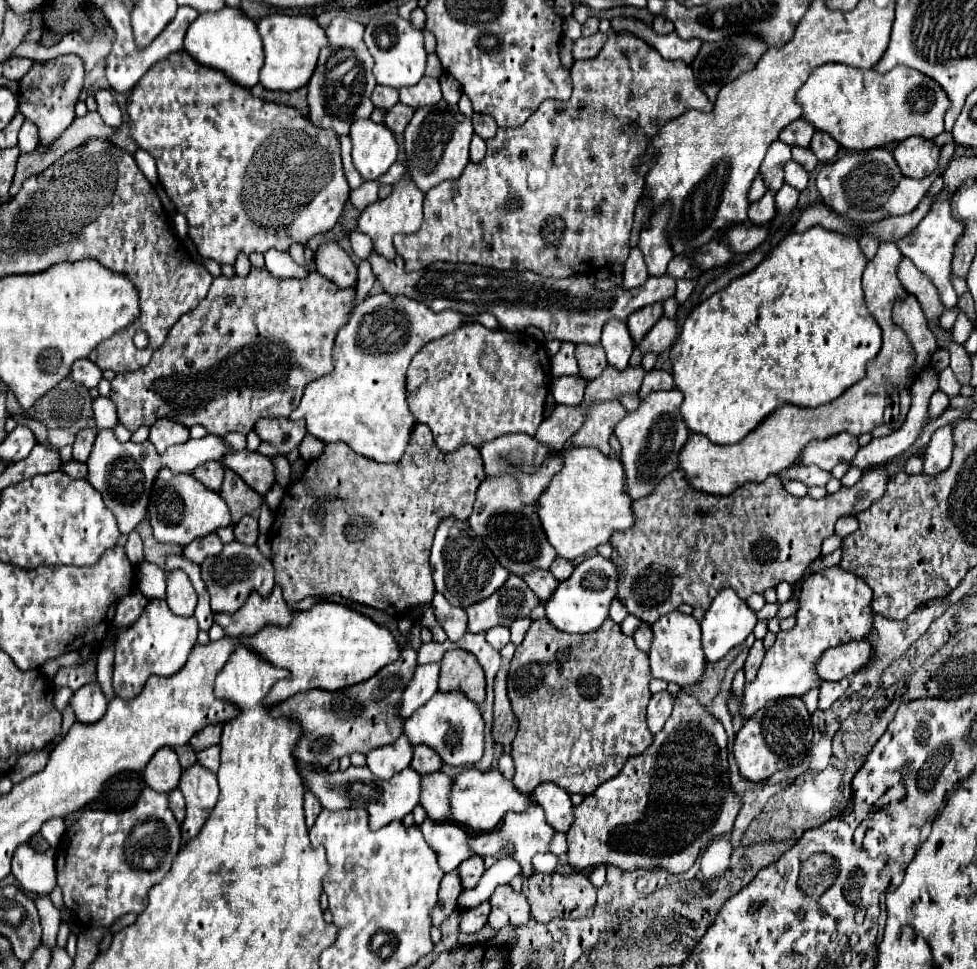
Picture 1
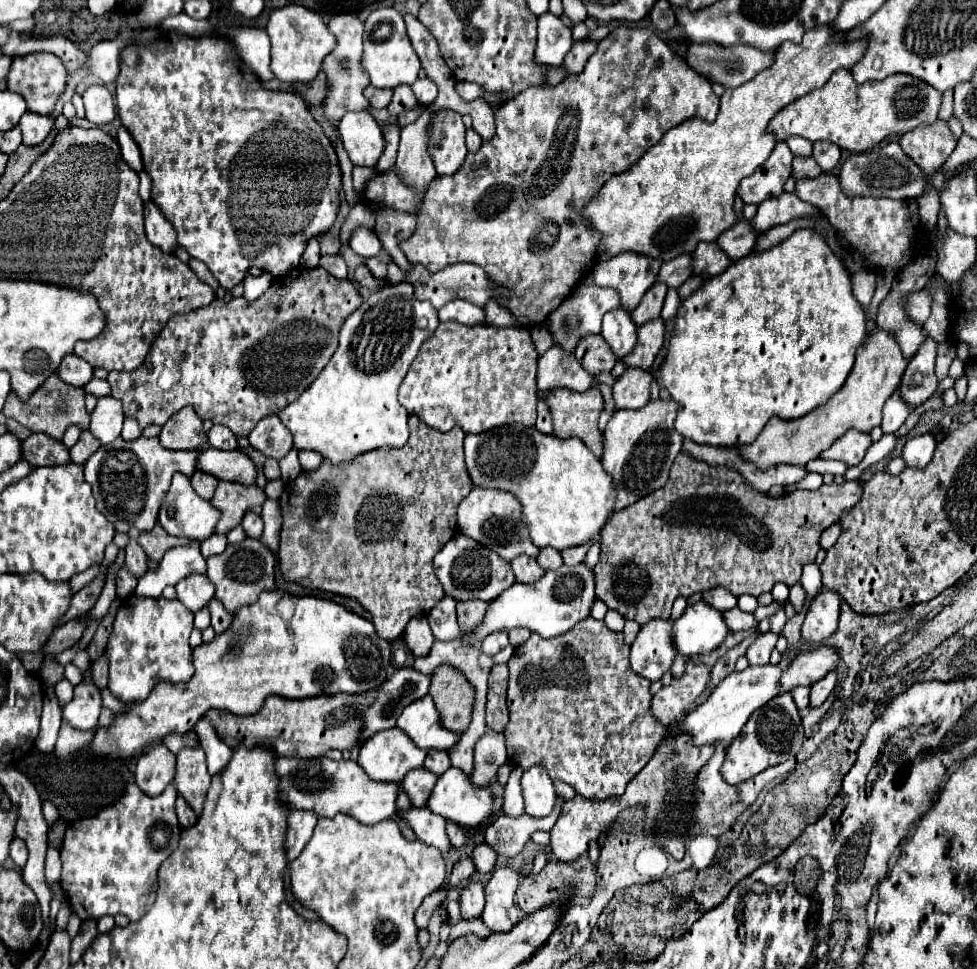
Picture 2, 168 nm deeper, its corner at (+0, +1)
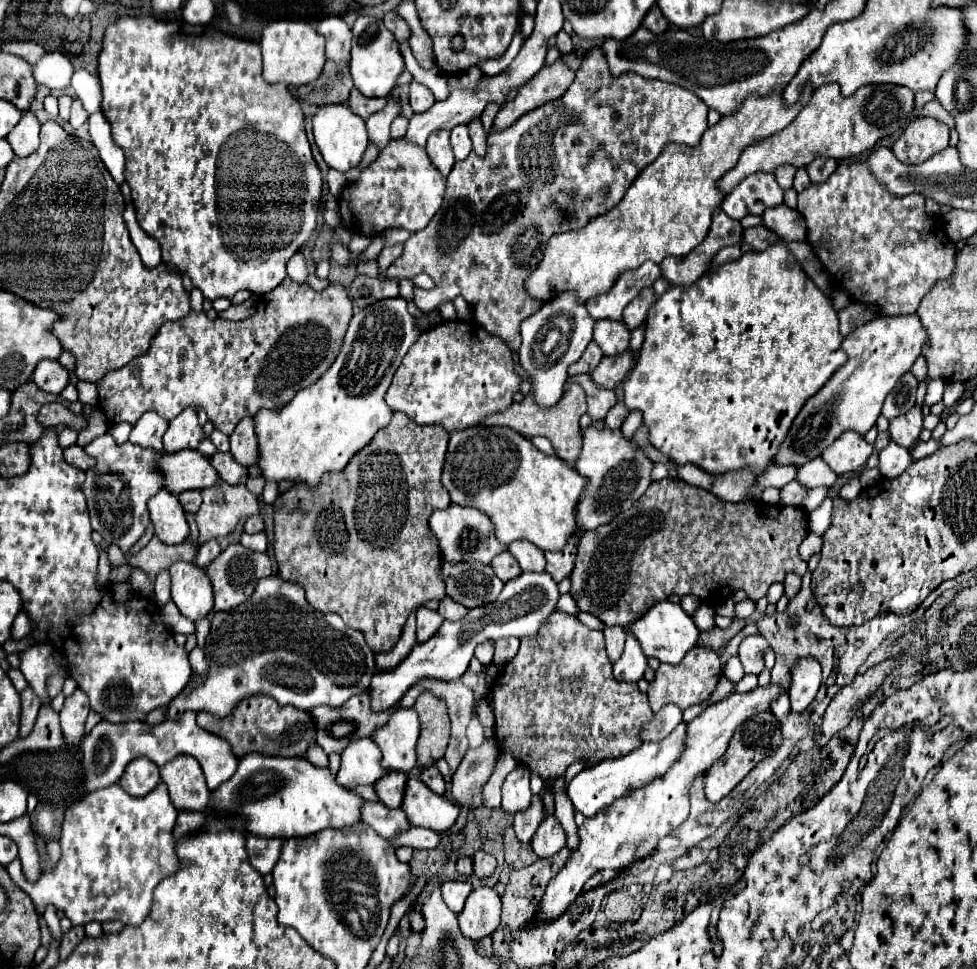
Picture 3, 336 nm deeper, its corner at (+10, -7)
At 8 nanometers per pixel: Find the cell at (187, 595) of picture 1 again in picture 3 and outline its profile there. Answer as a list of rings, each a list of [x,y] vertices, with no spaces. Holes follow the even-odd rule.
[[[174,562],[170,566],[170,580],[172,602],[178,606],[180,614],[194,622],[212,612],[212,582],[204,568],[196,566],[196,562]]]

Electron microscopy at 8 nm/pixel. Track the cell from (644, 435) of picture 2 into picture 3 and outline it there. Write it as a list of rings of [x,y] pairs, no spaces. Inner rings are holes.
[[[586,428],[582,434],[580,458],[574,464],[574,470],[588,480],[580,504],[576,504],[576,528],[596,530],[598,526],[608,524],[620,512],[628,510],[650,486],[652,466],[654,462],[648,460],[644,452],[634,446],[634,442],[624,440],[620,430],[610,432],[608,428]]]

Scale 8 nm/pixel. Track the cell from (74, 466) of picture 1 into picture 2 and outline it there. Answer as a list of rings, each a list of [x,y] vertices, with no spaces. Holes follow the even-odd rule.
[[[32,434],[22,442],[22,458],[32,466],[60,466],[70,460],[66,446],[48,434]]]

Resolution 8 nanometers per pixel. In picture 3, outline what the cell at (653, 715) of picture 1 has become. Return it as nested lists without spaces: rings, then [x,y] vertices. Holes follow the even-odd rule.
[[[696,644],[676,666],[660,664],[654,680],[648,684],[648,702],[652,712],[658,712],[664,704],[676,704],[680,710],[686,710],[688,706],[706,702],[710,694],[716,690],[720,672],[722,672],[722,664],[718,654],[702,644]]]

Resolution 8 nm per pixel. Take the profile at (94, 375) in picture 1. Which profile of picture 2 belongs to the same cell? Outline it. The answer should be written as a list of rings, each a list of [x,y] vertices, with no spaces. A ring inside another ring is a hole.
[[[68,354],[58,366],[58,376],[72,386],[86,386],[94,378],[94,368],[76,354]]]

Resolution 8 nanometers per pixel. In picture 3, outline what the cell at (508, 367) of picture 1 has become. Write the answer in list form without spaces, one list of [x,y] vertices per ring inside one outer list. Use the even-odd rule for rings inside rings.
[[[454,320],[424,330],[412,344],[412,350],[404,356],[404,362],[396,370],[392,384],[384,396],[390,410],[400,410],[418,424],[442,424],[448,432],[464,430],[478,424],[492,412],[506,410],[514,402],[514,394],[520,388],[520,376],[514,370],[512,354],[500,338],[488,334],[478,322]]]

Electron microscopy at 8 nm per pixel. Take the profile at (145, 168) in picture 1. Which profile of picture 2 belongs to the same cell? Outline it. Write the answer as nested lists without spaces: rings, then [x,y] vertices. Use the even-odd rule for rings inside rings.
[[[118,128],[118,144],[120,144],[120,150],[122,150],[122,158],[126,160],[126,164],[136,170],[136,172],[142,172],[144,166],[142,166],[142,154],[138,150],[138,144],[132,140],[132,136],[128,134],[126,128]]]

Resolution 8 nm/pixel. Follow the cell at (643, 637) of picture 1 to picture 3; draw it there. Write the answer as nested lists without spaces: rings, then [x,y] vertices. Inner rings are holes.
[[[604,628],[604,636],[606,636],[606,652],[608,652],[608,658],[612,662],[616,662],[622,656],[626,634],[624,634],[622,628]]]

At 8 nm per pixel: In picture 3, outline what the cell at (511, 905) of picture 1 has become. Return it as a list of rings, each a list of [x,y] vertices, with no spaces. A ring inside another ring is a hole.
[[[474,888],[464,904],[464,910],[458,916],[462,934],[470,940],[480,940],[494,934],[500,924],[500,906],[502,902],[494,888]]]

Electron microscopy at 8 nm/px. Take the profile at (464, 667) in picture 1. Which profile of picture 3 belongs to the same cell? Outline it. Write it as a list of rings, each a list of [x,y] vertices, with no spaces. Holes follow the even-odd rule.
[[[428,692],[420,694],[414,708],[420,720],[420,738],[416,744],[416,756],[418,768],[424,770],[444,756],[450,738],[450,720],[446,704]]]

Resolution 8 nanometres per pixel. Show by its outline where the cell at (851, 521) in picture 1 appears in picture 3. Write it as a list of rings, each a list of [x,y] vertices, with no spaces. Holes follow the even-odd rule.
[[[808,534],[808,538],[804,538],[804,542],[800,544],[800,558],[804,558],[804,562],[808,562],[812,554],[820,552],[820,548],[822,548],[822,536]]]

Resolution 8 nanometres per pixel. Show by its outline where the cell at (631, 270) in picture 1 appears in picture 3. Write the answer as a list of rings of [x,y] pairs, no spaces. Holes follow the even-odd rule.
[[[564,294],[548,306],[542,306],[542,310],[528,316],[520,324],[522,344],[518,348],[518,358],[520,366],[530,378],[534,402],[540,408],[552,408],[556,402],[560,402],[564,384],[568,380],[568,366],[574,364],[586,350],[588,342],[592,340],[592,328],[592,318],[588,316],[584,304],[576,304],[574,294]]]

